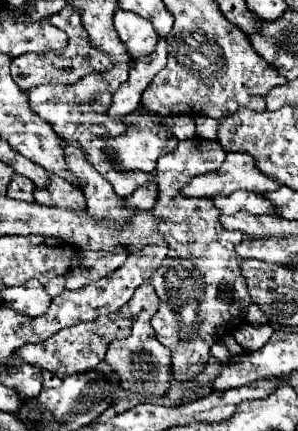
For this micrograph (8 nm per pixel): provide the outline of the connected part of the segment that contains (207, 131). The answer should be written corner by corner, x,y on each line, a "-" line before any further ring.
198,116
196,118
196,134
208,140
218,140
218,120
214,118
206,118
206,116

